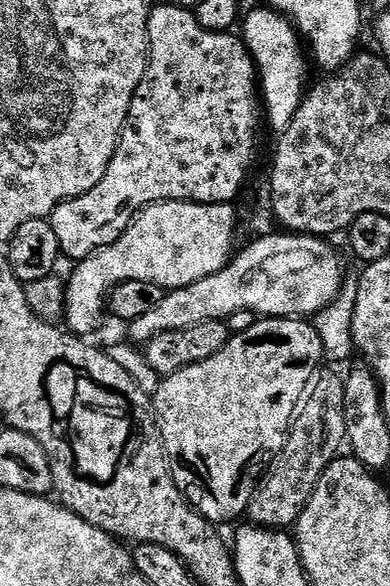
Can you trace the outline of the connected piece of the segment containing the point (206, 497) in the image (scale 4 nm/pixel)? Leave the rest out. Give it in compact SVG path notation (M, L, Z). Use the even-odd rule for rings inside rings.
M264 317L256 322L252 328L246 329L245 332L233 334L229 338L227 345L214 357L210 357L201 363L190 365L173 375L165 375L159 380L160 388L157 389L156 395L154 391L154 394L151 396L152 409L156 416L156 428L160 431L160 436L164 442L164 451L168 455L168 464L172 470L174 481L185 499L188 500L190 506L199 515L206 517L212 523L223 525L223 523L230 522L231 519L238 518L239 515L241 518L247 512L248 503L254 494L253 484L257 482L261 473L267 468L270 460L283 449L284 442L288 440L288 429L292 426L292 419L296 415L298 397L302 397L302 389L306 389L306 381L310 381L310 377L321 366L320 359L323 360L324 358L322 341L311 322L305 321L300 317L290 319Z

